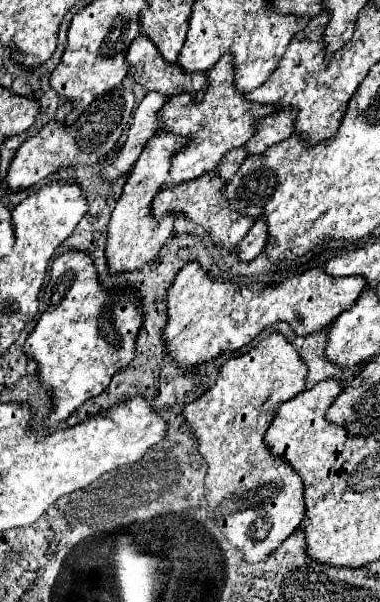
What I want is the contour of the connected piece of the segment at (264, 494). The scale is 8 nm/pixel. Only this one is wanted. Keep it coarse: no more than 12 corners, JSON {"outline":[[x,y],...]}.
{"outline":[[281,336],[183,408],[209,518],[243,560],[303,522],[303,482],[263,444],[307,368]]}

